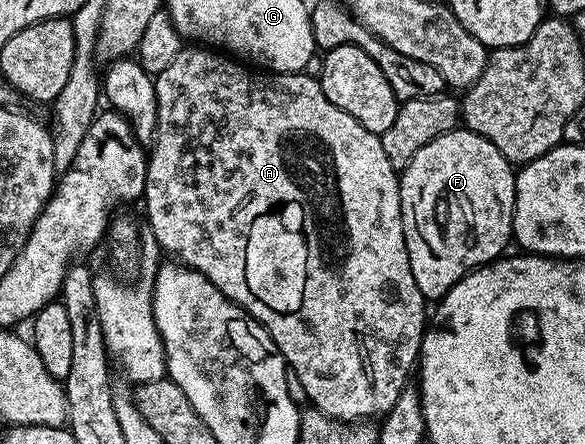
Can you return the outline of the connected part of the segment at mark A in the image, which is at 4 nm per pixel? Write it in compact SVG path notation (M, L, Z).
M190 46L178 52L168 70L154 76L154 89L156 134L146 162L144 205L155 242L170 255L167 257L211 280L233 304L261 322L288 368L300 378L313 407L347 422L370 422L385 417L392 406L396 406L396 398L400 398L402 389L407 387L409 380L406 379L409 376L411 379L415 371L422 350L422 336L428 327L428 301L420 294L416 278L412 278L400 210L400 176L392 162L388 162L388 154L384 154L381 135L364 130L352 114L328 102L315 77L288 72L255 74L245 63L206 46Z

